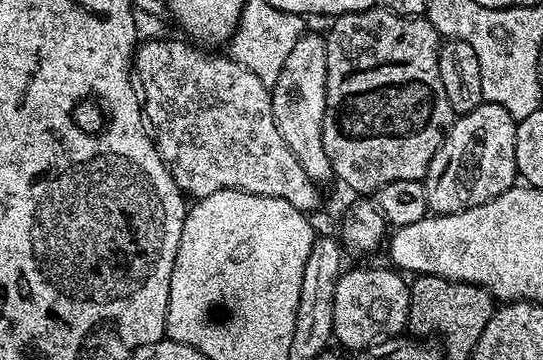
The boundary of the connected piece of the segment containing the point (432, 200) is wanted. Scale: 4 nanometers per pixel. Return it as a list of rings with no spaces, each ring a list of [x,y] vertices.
[[[491,101],[461,114],[446,130],[446,137],[426,168],[424,184],[431,214],[455,213],[488,199],[496,199],[519,180],[516,167],[516,122],[504,107]]]

